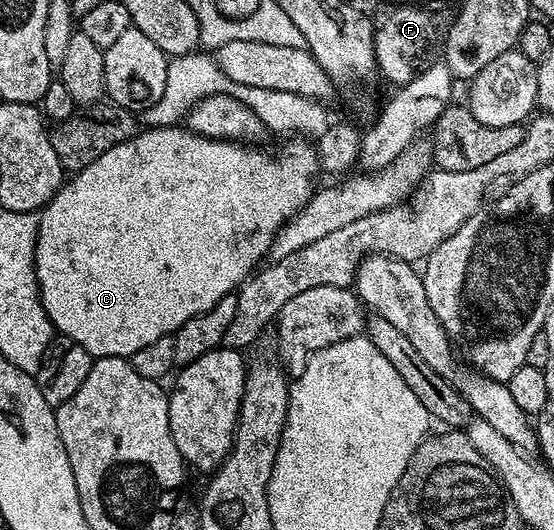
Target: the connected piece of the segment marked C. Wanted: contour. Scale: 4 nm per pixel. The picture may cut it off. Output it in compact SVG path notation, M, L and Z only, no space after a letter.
M183 126L148 128L146 130L136 131L135 135L130 136L125 142L113 146L113 150L105 150L105 154L101 154L101 158L97 158L97 162L85 166L85 170L74 173L74 175L60 187L59 191L55 193L55 197L52 198L51 203L46 204L39 212L39 233L37 234L37 242L35 243L35 273L37 274L37 282L39 283L39 297L45 306L45 314L49 314L51 325L54 326L56 333L58 333L59 336L67 336L73 342L77 342L77 346L85 346L85 350L89 350L89 354L92 358L98 358L100 356L122 356L124 358L129 358L133 354L137 354L137 350L141 350L141 346L149 346L149 342L157 342L157 338L174 334L182 324L189 322L189 318L193 318L197 314L205 314L205 310L213 310L213 306L217 306L217 302L221 302L221 298L232 295L232 293L238 289L239 285L268 259L271 247L275 244L275 235L278 234L280 230L307 205L311 197L315 195L317 191L315 175L320 175L321 172L319 153L316 145L312 143L312 141L310 144L307 140L291 140L280 150L277 156L270 156L269 153L262 152L261 149L255 147L259 146L248 146L246 143L233 140L214 140L208 136L197 136L194 132Z

